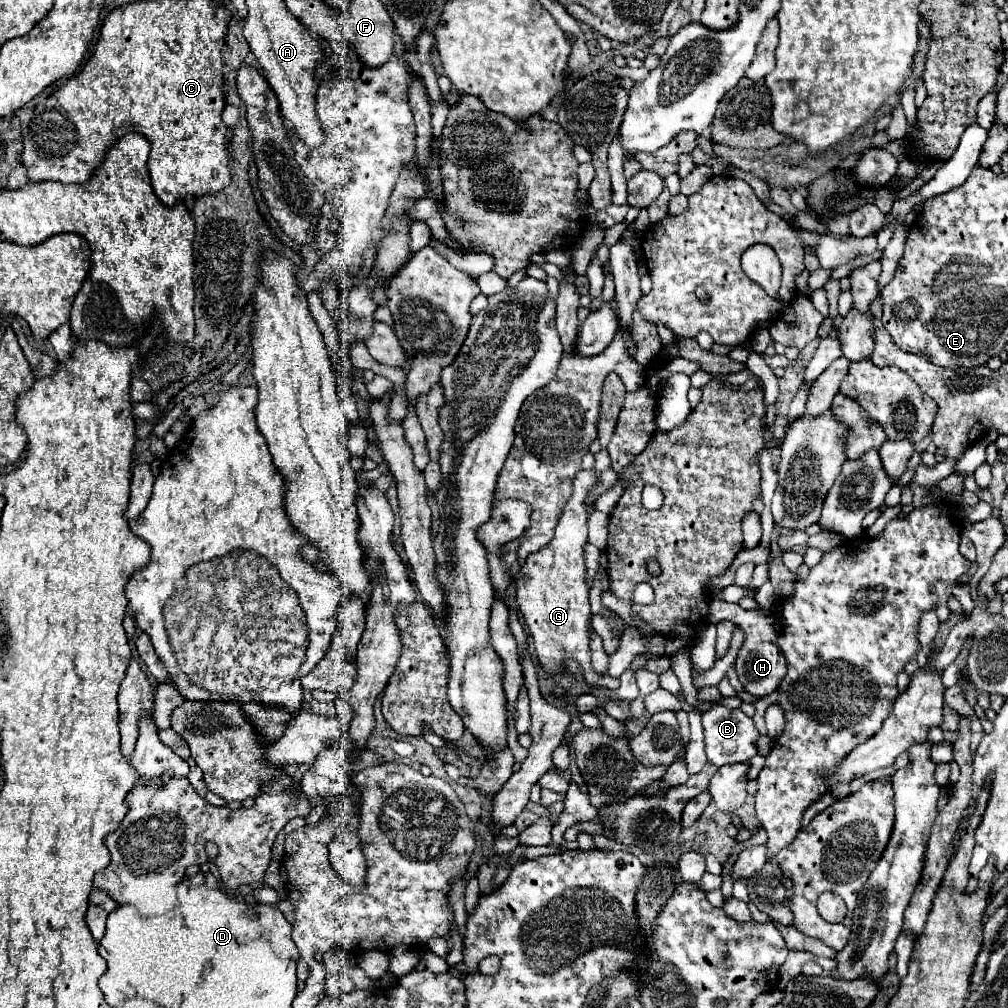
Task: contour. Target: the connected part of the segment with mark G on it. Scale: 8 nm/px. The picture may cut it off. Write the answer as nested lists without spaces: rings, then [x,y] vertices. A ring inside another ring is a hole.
[[[593,468],[577,472],[573,482],[573,496],[563,508],[553,540],[541,550],[529,554],[525,566],[521,568],[521,574],[517,578],[517,606],[533,638],[537,658],[547,672],[553,674],[561,668],[567,668],[563,654],[569,654],[581,664],[588,686],[617,689],[620,685],[618,678],[613,678],[608,673],[599,675],[593,672],[589,648],[591,604],[583,548],[587,544],[587,518],[593,512],[593,504],[587,502],[587,496],[597,486],[597,482],[599,474]]]

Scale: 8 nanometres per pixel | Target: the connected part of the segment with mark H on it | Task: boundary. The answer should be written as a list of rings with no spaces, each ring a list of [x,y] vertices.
[[[711,598],[709,616],[711,616],[709,618],[711,622],[731,620],[745,630],[745,642],[737,654],[737,660],[735,660],[735,670],[739,674],[739,680],[743,682],[747,692],[751,692],[759,698],[771,694],[787,674],[787,660],[783,658],[783,652],[777,646],[779,624],[777,624],[775,616],[771,614],[771,610],[761,610],[761,608],[759,610],[745,610],[739,604],[729,604],[721,598]]]

